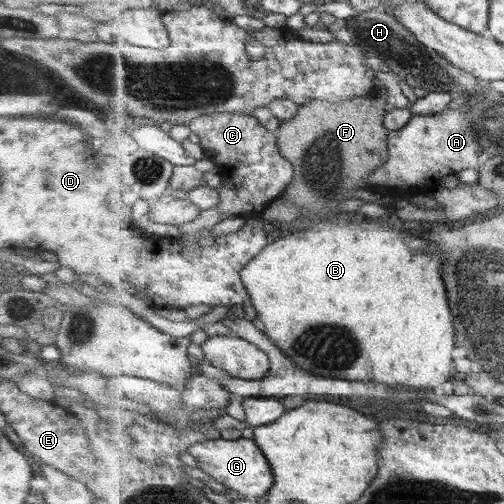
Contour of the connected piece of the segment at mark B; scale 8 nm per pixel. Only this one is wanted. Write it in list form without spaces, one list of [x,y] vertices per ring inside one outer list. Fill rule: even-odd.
[[[359,216],[347,217],[347,224],[341,224],[341,220],[321,221],[307,228],[301,228],[301,232],[289,232],[287,236],[281,236],[276,241],[269,243],[246,267],[242,270],[242,281],[250,292],[249,302],[256,308],[255,322],[267,337],[285,352],[287,357],[295,361],[299,368],[325,377],[337,377],[351,382],[380,382],[387,386],[408,386],[411,391],[439,390],[441,384],[451,380],[453,370],[453,348],[457,339],[457,330],[453,322],[453,312],[449,306],[447,290],[441,278],[442,252],[436,248],[436,244],[430,244],[421,233],[412,229],[400,228],[381,223],[383,219],[367,218],[360,221]]]

